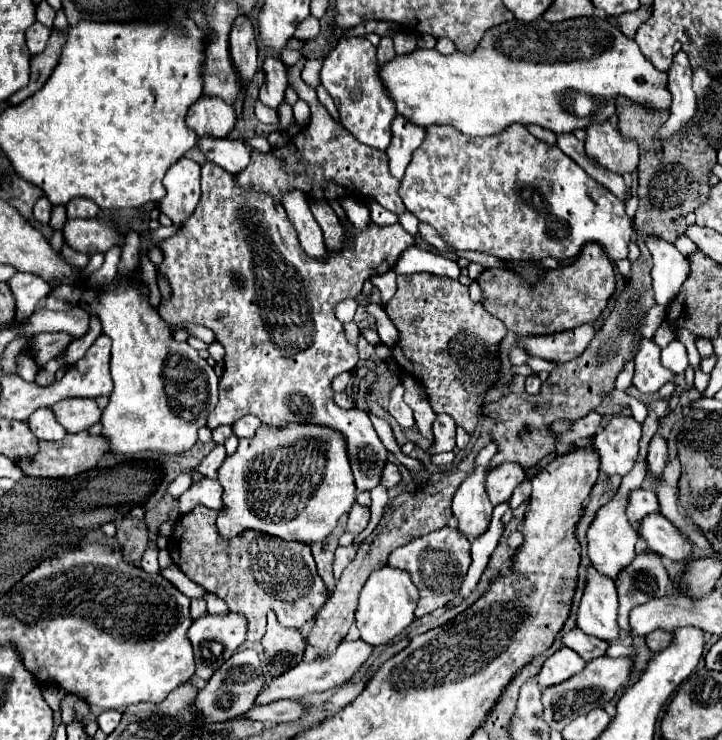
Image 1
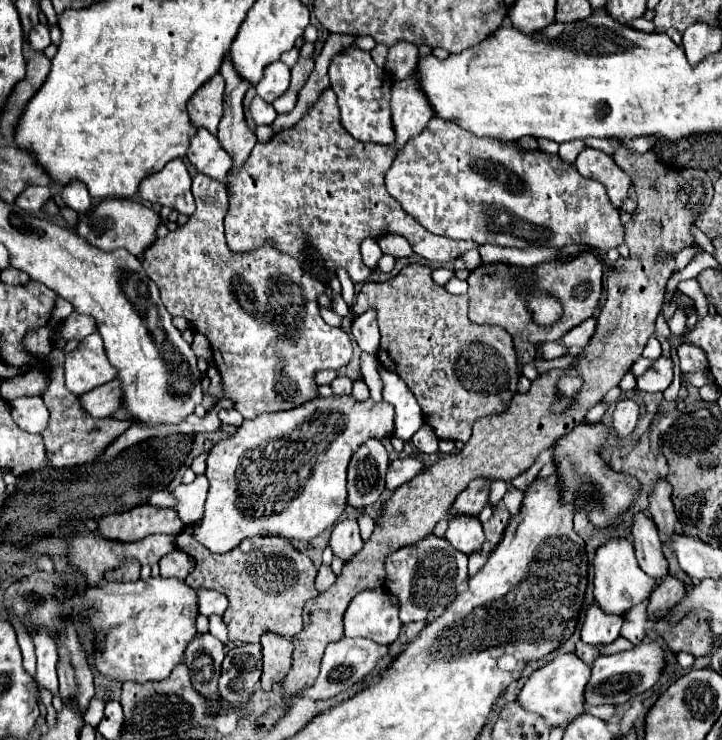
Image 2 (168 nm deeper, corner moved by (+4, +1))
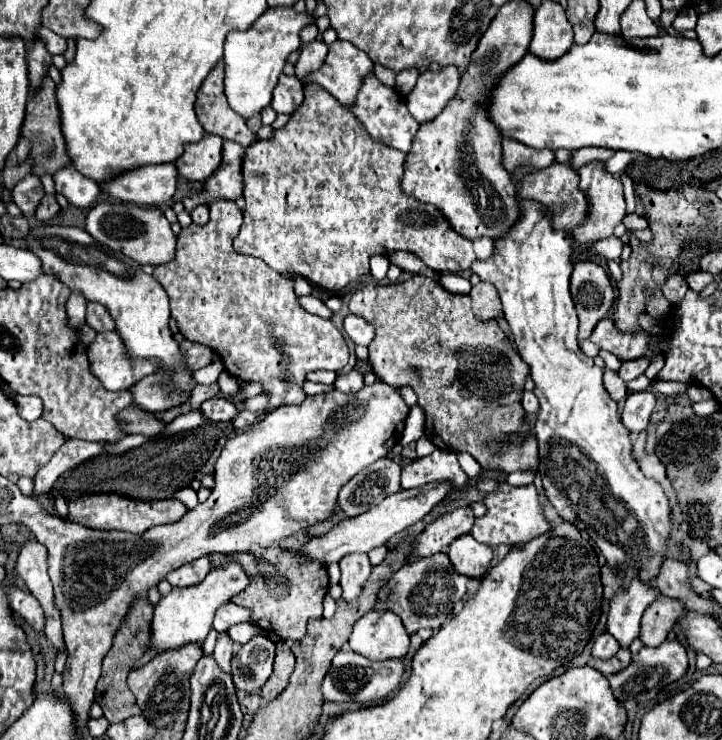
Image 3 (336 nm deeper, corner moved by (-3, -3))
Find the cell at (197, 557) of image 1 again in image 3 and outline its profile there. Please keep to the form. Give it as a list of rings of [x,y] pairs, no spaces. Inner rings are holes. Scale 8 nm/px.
[[[261,549],[259,555],[253,553],[239,553],[239,555],[211,555],[215,567],[227,561],[239,561],[251,585],[233,597],[237,605],[249,607],[253,611],[251,623],[259,625],[267,633],[275,633],[287,641],[299,641],[305,635],[305,625],[309,619],[319,619],[323,615],[323,597],[329,591],[329,577],[325,565],[319,561],[299,561],[295,553],[285,549]]]

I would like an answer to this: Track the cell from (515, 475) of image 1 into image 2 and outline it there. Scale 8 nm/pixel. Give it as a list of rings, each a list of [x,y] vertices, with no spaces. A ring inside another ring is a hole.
[[[474,479],[470,481],[470,485],[456,497],[450,515],[456,513],[468,513],[468,515],[478,515],[486,505],[488,505],[488,497],[490,497],[490,483],[486,479]]]

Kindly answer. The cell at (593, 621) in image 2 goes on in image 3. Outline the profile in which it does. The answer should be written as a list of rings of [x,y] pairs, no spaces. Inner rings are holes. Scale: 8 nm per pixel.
[[[603,633],[603,635],[599,635],[595,639],[595,645],[593,645],[593,657],[595,659],[605,661],[609,657],[615,657],[617,651],[619,651],[619,645],[617,645],[617,641],[609,633]]]

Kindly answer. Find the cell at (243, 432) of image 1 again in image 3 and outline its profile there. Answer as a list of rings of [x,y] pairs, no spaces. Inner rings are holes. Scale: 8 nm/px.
[[[221,397],[207,399],[201,405],[201,411],[209,421],[231,421],[237,415],[235,405],[231,405],[227,399],[221,399]]]

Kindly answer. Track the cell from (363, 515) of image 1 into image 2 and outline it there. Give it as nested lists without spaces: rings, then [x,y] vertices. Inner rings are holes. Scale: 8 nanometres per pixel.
[[[348,517],[342,519],[330,537],[330,547],[334,551],[334,555],[342,557],[344,561],[348,561],[354,553],[358,553],[362,549],[362,537],[360,537],[360,529],[358,529],[358,521],[356,517]]]

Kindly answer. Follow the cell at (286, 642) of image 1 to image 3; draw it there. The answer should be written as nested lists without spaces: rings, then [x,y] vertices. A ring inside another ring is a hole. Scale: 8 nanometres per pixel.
[[[277,641],[277,657],[275,657],[275,665],[273,665],[273,675],[261,687],[261,697],[265,701],[275,699],[287,687],[293,669],[295,669],[293,651],[289,649],[289,645],[285,641]]]

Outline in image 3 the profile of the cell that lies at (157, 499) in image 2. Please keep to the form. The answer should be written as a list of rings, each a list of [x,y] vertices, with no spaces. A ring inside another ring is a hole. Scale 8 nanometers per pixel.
[[[185,487],[185,489],[177,491],[175,497],[177,497],[181,503],[185,503],[187,509],[193,509],[193,507],[199,503],[199,501],[197,501],[197,493],[195,493],[195,489],[191,489],[191,487]]]

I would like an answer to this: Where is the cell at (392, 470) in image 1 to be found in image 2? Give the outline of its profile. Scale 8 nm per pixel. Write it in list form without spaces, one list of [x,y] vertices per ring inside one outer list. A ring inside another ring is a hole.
[[[406,457],[406,459],[396,459],[396,461],[392,461],[390,467],[388,467],[388,475],[386,475],[386,489],[394,491],[396,487],[400,487],[402,483],[410,481],[414,475],[422,473],[424,469],[426,469],[424,463],[418,461],[418,459]]]

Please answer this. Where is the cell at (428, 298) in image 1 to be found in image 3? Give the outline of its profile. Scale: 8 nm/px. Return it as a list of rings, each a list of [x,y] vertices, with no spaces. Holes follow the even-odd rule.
[[[413,275],[409,281],[403,281],[403,283],[395,283],[395,285],[375,285],[375,283],[369,283],[369,285],[361,287],[361,289],[357,289],[351,295],[351,299],[349,299],[349,313],[363,317],[365,321],[369,321],[375,327],[375,337],[373,337],[373,341],[367,347],[369,349],[369,363],[371,363],[375,375],[381,381],[389,383],[389,385],[409,385],[409,387],[415,389],[415,393],[419,397],[419,407],[425,413],[425,437],[435,447],[445,447],[445,451],[451,451],[451,453],[467,451],[485,469],[501,469],[505,473],[513,473],[513,471],[531,467],[531,469],[537,471],[537,463],[539,461],[537,461],[537,441],[535,441],[535,435],[523,433],[523,429],[521,429],[523,417],[525,417],[525,411],[521,407],[521,395],[523,395],[525,379],[529,375],[529,365],[525,365],[525,361],[519,357],[519,353],[515,351],[515,347],[511,345],[507,335],[499,329],[497,321],[477,321],[473,317],[473,313],[471,313],[471,297],[469,295],[449,293],[435,279],[429,279],[429,277],[423,277],[423,275]]]

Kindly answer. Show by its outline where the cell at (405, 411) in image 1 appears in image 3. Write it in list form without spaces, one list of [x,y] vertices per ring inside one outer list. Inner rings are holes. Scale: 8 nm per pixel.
[[[419,405],[411,407],[399,443],[401,443],[401,445],[409,445],[411,441],[417,441],[417,439],[423,435],[423,421],[425,421],[425,415],[423,415],[421,407],[419,407]]]

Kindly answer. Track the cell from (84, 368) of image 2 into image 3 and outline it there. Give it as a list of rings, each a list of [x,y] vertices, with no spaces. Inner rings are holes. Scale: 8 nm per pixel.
[[[117,331],[97,333],[87,355],[93,373],[109,391],[131,389],[141,377],[157,371],[157,361],[129,361],[129,353],[125,353]]]

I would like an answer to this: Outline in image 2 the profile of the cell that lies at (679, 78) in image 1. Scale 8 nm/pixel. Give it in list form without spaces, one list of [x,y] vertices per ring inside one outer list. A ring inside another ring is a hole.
[[[636,137],[636,139],[628,141],[626,145],[630,145],[630,149],[636,153],[646,153],[654,147],[654,143],[656,143],[656,137]]]

